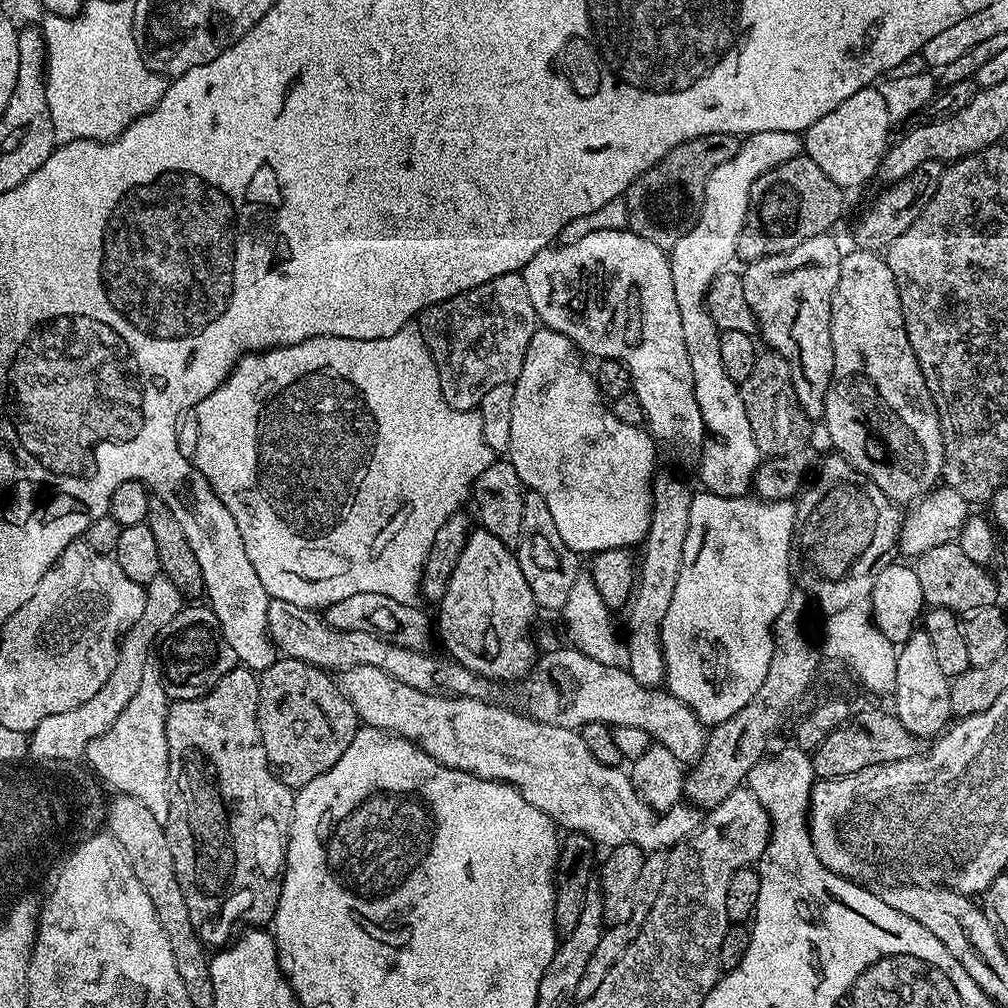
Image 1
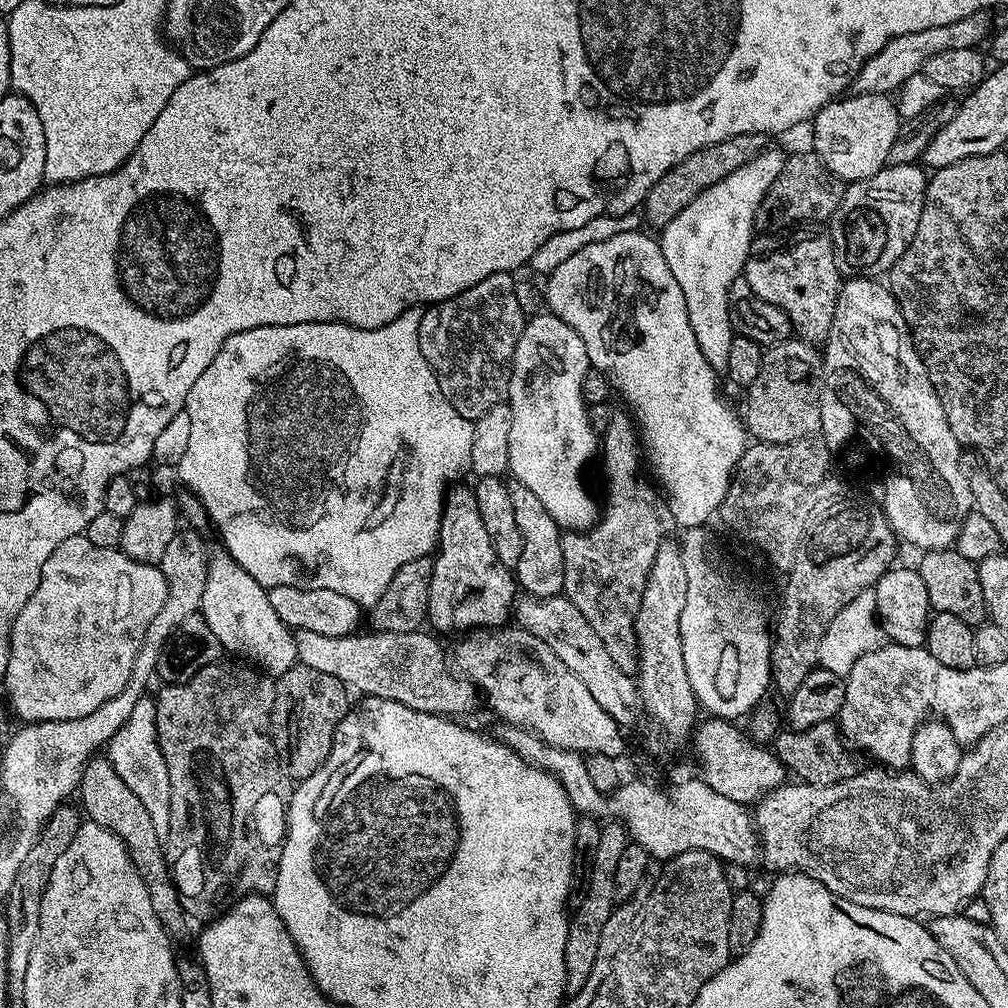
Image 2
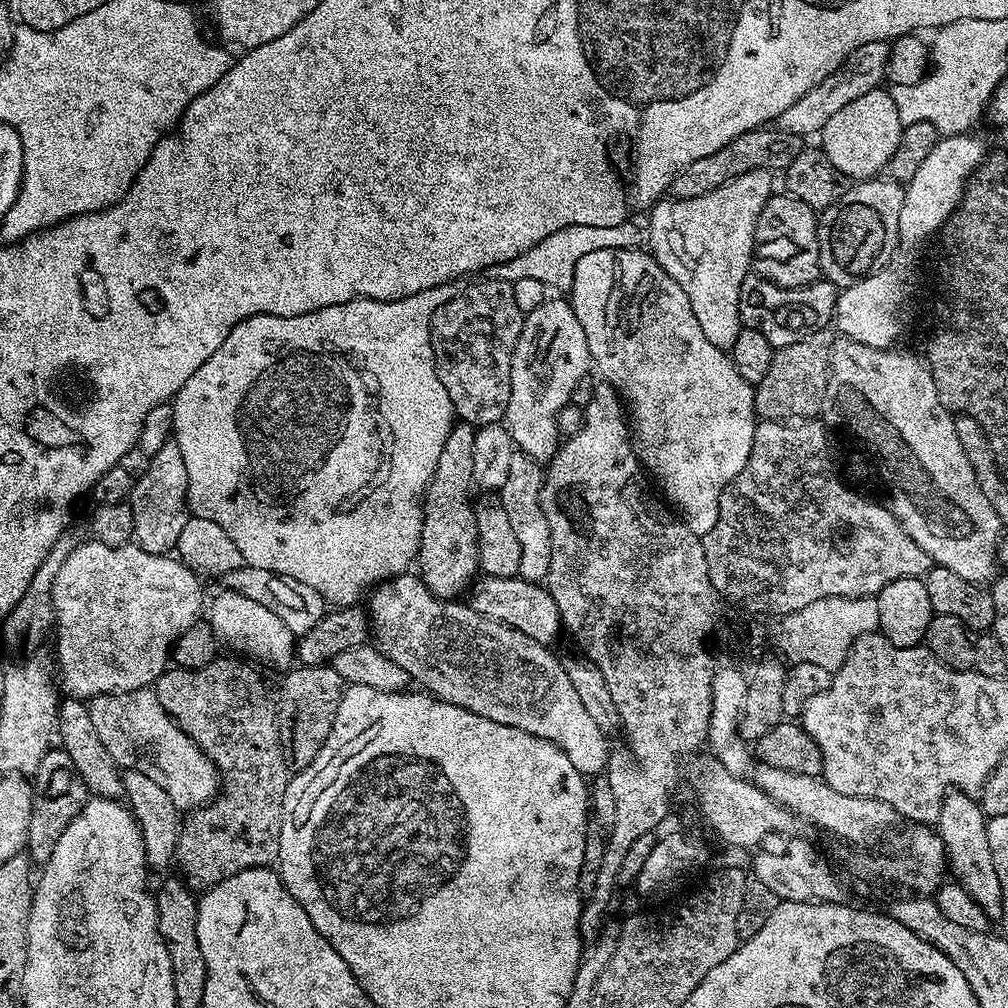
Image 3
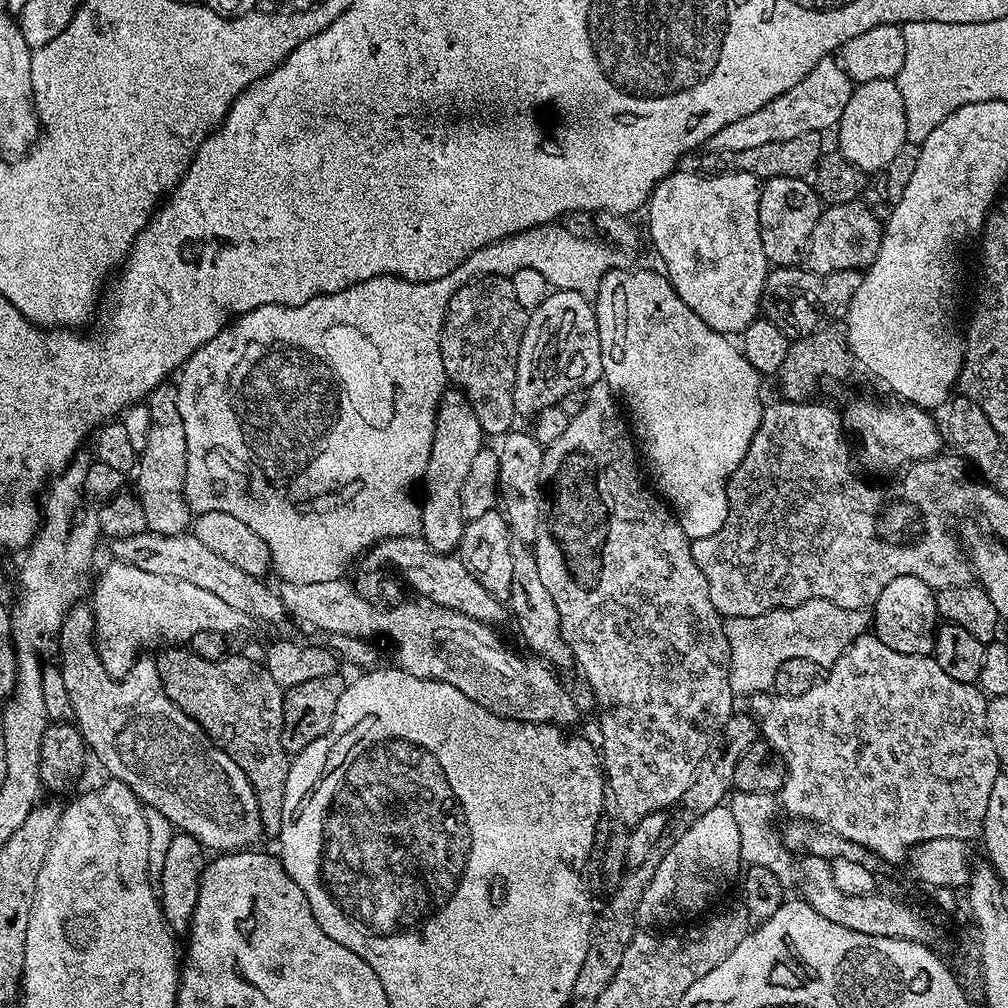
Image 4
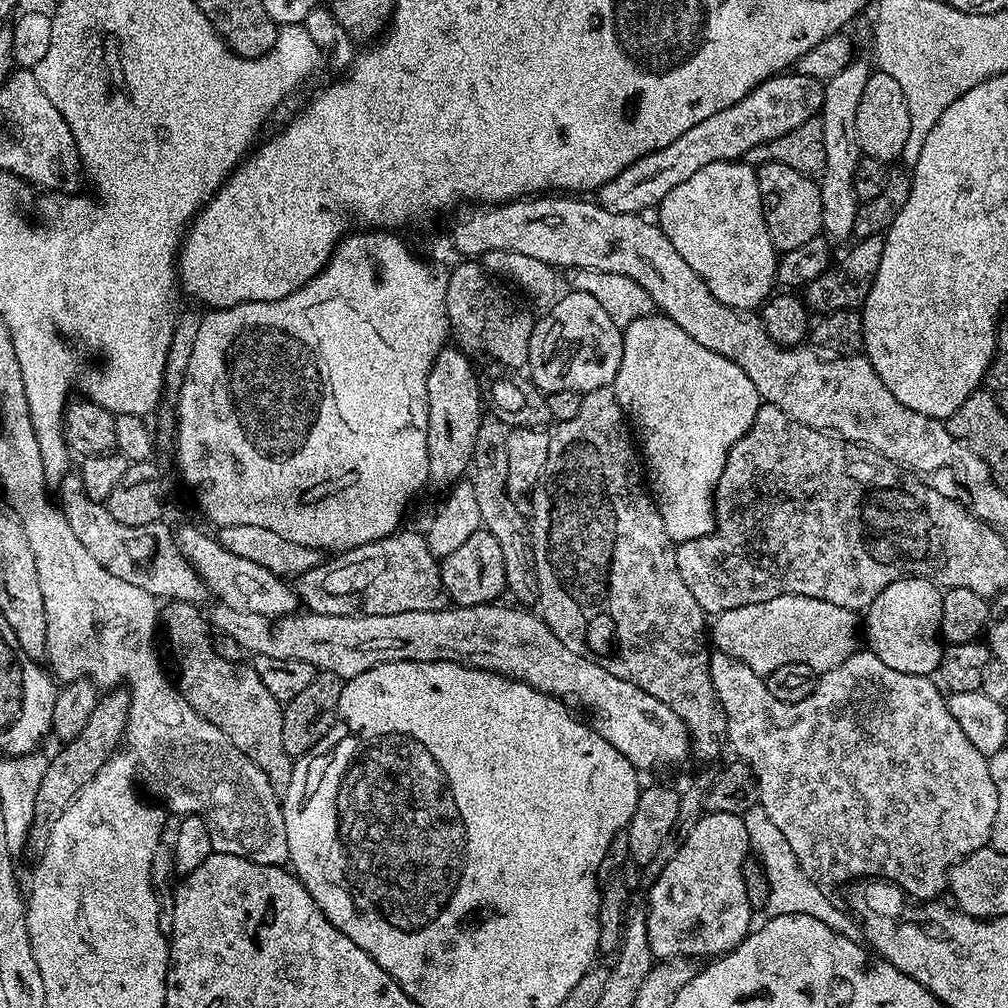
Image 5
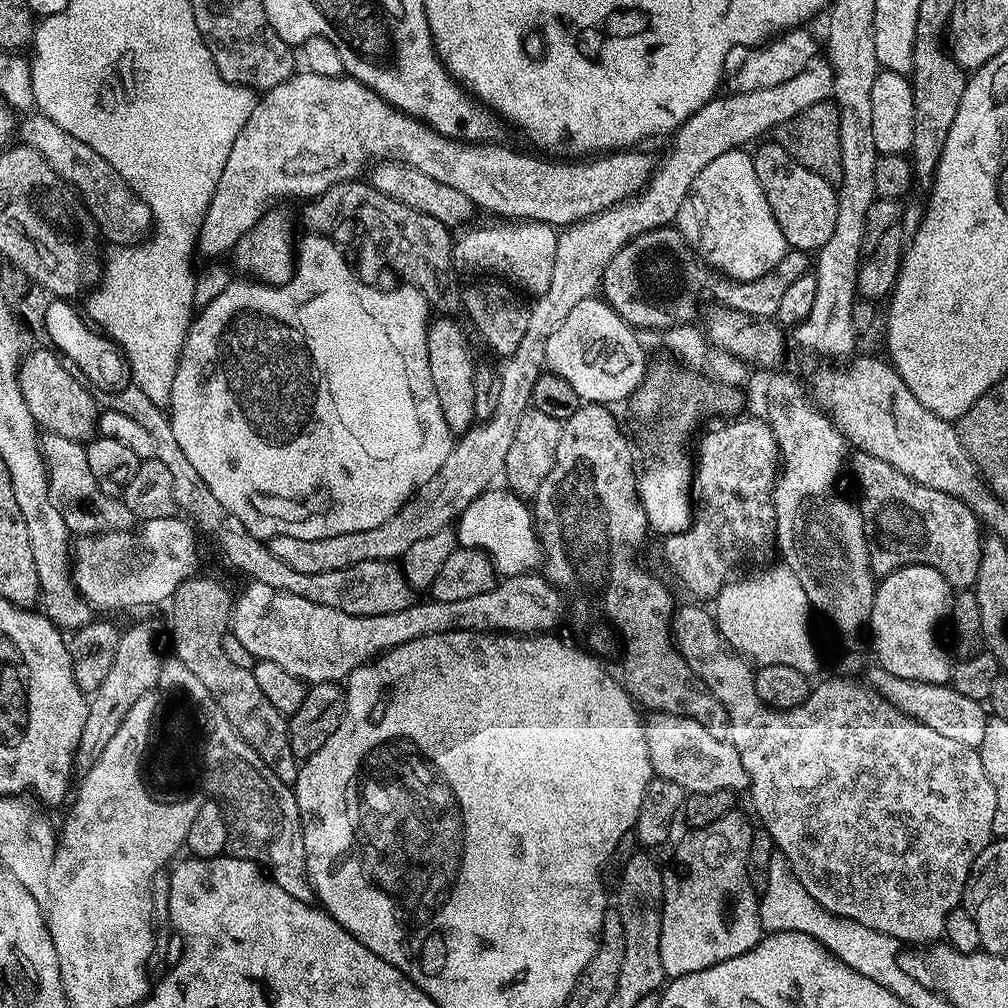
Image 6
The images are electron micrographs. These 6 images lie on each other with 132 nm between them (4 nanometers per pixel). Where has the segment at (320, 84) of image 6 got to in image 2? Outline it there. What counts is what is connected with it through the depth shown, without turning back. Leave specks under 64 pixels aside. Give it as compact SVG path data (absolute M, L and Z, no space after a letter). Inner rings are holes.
M975 12L972 16L962 18L958 22L950 22L946 26L930 26L930 30L921 32L907 32L882 46L878 54L874 54L861 66L859 74L852 81L850 88L853 93L859 94L892 94L895 88L900 88L911 76L919 77L924 70L924 64L934 54L942 54L945 50L962 50L976 48L979 40L989 31L987 15L984 12Z

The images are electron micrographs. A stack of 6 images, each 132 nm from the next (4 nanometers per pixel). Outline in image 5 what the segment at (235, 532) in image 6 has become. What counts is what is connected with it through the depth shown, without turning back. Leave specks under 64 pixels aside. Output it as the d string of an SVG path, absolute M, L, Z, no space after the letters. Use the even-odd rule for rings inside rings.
M397 531L391 536L384 536L380 540L375 540L369 544L363 544L357 548L351 548L349 552L342 552L331 557L329 562L322 562L318 566L314 566L310 570L306 570L306 574L295 577L294 587L299 603L303 605L309 612L317 612L318 614L334 614L335 616L369 616L370 614L406 614L406 610L426 610L427 612L437 612L443 608L449 607L450 601L448 591L442 586L442 578L440 577L440 560L428 548L427 539L423 535L420 536L416 532Z

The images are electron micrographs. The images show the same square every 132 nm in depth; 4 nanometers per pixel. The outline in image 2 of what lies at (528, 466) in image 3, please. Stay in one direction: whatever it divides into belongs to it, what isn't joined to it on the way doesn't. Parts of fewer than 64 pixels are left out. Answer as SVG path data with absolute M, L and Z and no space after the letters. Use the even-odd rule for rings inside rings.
M515 478L508 480L510 503L514 506L514 519L522 533L522 558L514 570L517 585L529 596L550 598L564 590L564 563L562 562L562 529L550 518L550 510L542 506L539 498Z

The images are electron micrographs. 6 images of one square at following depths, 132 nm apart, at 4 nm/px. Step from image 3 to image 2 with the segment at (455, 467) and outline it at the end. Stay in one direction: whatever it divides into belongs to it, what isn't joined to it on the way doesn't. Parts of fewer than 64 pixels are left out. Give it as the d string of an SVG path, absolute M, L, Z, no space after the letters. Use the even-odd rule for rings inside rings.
M449 487L448 495L444 498L444 512L440 515L440 538L432 562L427 623L433 624L437 633L460 628L463 624L483 626L488 630L505 627L513 615L514 601L518 596L516 577L513 569L502 566L502 562L498 562L498 554L494 554L494 542L490 542L490 533L482 522L475 491L471 487L456 487Z

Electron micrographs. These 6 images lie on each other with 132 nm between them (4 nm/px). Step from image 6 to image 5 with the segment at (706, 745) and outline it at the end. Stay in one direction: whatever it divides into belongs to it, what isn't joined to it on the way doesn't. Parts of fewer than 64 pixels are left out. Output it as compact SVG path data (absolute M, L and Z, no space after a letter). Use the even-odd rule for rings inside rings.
M216 602L213 603L212 612L210 611L210 624L217 633L225 632L230 634L230 638L234 638L234 642L238 642L238 646L242 646L245 653L269 656L270 658L298 658L302 662L310 662L310 666L314 666L321 672L329 672L344 680L353 680L356 676L366 674L366 670L370 670L374 666L382 666L386 662L398 662L399 660L413 660L414 662L452 660L456 664L466 664L469 668L484 668L488 672L499 672L502 676L511 676L512 679L520 680L523 684L534 686L539 692L545 692L546 695L554 696L557 700L565 702L577 700L582 707L589 708L593 716L593 720L590 720L591 727L596 729L596 733L599 736L606 738L606 742L610 742L610 746L614 746L614 750L618 750L623 754L641 773L648 772L651 768L672 768L675 764L682 763L687 756L690 756L692 741L688 734L688 728L682 722L682 718L678 718L678 714L674 714L674 710L670 710L670 706L666 702L658 702L658 698L654 698L654 694L646 694L646 690L634 686L634 682L626 682L622 678L610 674L610 670L598 666L598 662L594 662L582 654L574 654L574 650L570 650L567 646L562 646L562 642L558 642L558 637L554 635L554 630L550 630L550 626L546 626L543 616L535 611L529 610L524 606L513 606L514 608L511 608L510 605L504 603L493 602L490 604L479 604L478 606L466 606L465 608L449 606L437 612L406 610L406 614L370 614L369 616L335 616L334 614L318 614L317 612L305 611L303 613L304 616L300 616L301 614L282 616L279 617L278 622L273 623L269 617L262 614L246 614L238 610L230 610L230 606Z

